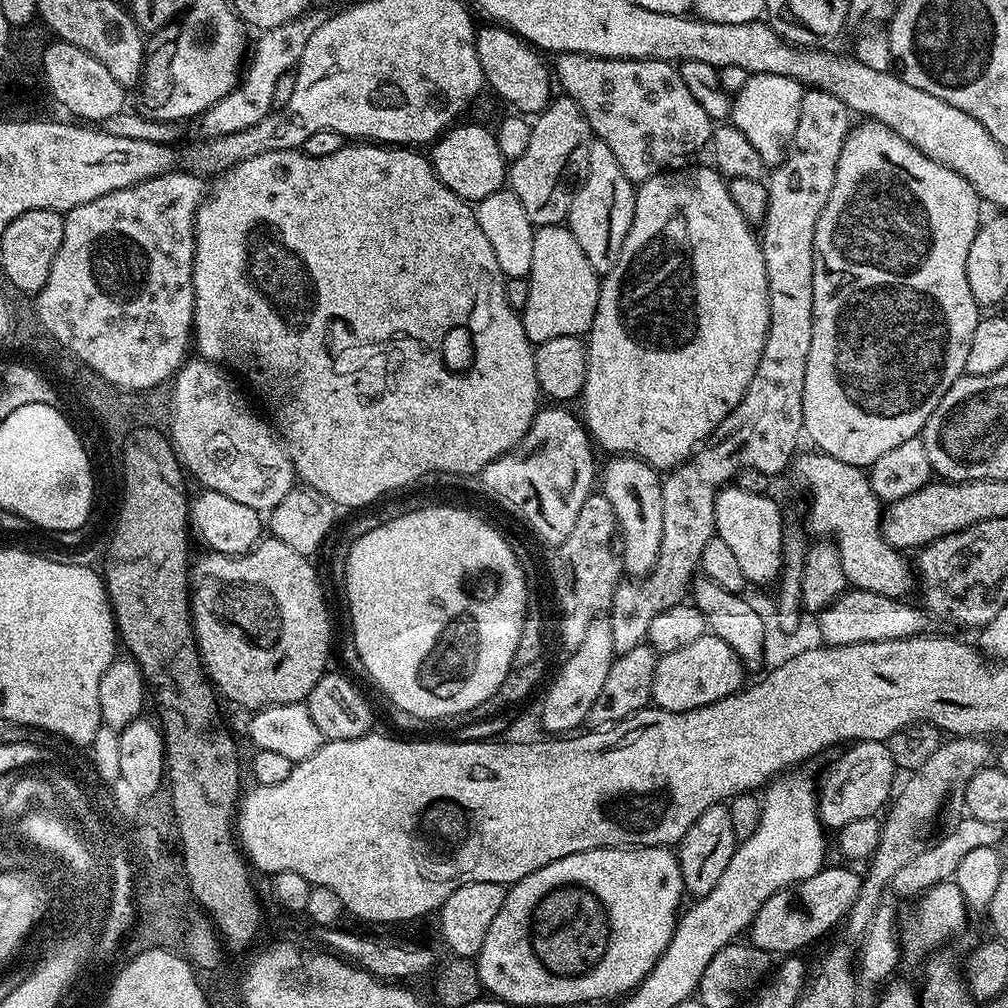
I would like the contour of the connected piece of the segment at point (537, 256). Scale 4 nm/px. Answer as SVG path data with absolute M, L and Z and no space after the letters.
M555 224L536 228L534 262L526 279L530 286L530 299L522 309L522 319L533 345L550 342L550 338L587 337L598 310L601 277L594 266L590 266L590 258L582 254L578 238L574 238L568 227Z

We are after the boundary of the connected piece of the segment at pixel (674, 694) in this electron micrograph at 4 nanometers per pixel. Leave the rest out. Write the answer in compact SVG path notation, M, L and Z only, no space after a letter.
M705 634L688 646L657 659L651 703L667 712L692 712L741 691L745 687L744 672L746 665L730 646L726 646L726 642L722 642L722 638Z

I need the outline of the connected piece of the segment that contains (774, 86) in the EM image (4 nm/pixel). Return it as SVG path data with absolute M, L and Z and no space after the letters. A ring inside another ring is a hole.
M753 73L746 86L732 96L730 122L749 139L767 167L777 166L788 154L797 132L805 91L803 84L791 76Z

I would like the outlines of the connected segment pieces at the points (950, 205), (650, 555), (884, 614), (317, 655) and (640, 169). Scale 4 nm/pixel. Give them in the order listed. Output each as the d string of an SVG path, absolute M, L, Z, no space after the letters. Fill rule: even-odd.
M868 118L863 122L865 124L860 124L857 128L855 125L849 131L846 142L842 146L842 154L838 158L838 170L834 174L834 190L830 190L830 198L826 202L814 230L814 310L812 311L814 334L810 338L810 354L806 358L806 382L804 383L804 393L802 394L802 410L804 411L804 432L807 439L809 436L816 443L813 445L819 451L830 458L838 458L838 462L846 462L855 468L867 469L874 462L878 462L878 458L882 458L882 454L894 450L894 446L899 446L901 442L920 436L923 433L924 424L930 418L930 414L934 414L934 406L938 406L942 394L946 394L946 390L950 390L950 386L959 376L965 375L966 354L970 351L971 340L974 339L974 326L978 326L978 322L982 318L981 305L977 304L975 298L970 294L970 282L966 278L966 258L970 254L970 242L974 242L976 232L982 223L982 215L980 216L982 201L974 190L974 186L970 186L970 182L966 182L966 178L962 178L960 172L950 170L945 164L941 164L939 160L933 157L923 156L914 145L908 144L900 136L897 136L895 132L891 132L879 120Z
M612 454L607 459L599 469L598 484L604 487L602 494L616 515L619 539L624 539L622 568L629 577L643 578L654 566L662 546L662 476L652 465L636 456Z
M849 587L844 593L839 596L836 600L832 601L823 612L819 613L818 620L820 620L820 636L825 645L828 646L850 646L851 644L865 644L866 642L882 642L883 640L901 640L902 638L910 638L911 636L922 636L929 631L928 620L930 621L930 616L923 607L915 606L916 608L911 608L910 605L904 604L903 599L893 598L890 596L883 596L882 594L874 594L870 590L862 590L861 588Z
M275 538L261 539L248 552L240 556L224 556L221 552L209 551L200 561L193 563L190 568L190 607L192 610L192 627L196 629L196 645L200 647L200 659L204 662L204 671L215 691L221 697L233 700L244 708L259 710L272 704L299 704L307 701L310 690L318 684L326 674L324 668L328 664L328 651L332 648L332 620L328 617L328 604L324 601L324 588L316 577L316 568L309 557L298 554L286 546L286 542Z
M562 52L559 53L555 57L556 60L556 68L554 64L554 76L555 79L558 81L559 87L560 84L563 89L563 91L572 99L574 102L578 102L578 106L583 110L584 117L586 118L586 122L590 127L592 127L592 134L595 139L601 140L602 143L604 143L606 146L610 146L610 151L614 154L614 158L618 158L618 166L622 166L622 170L626 174L626 178L628 180L631 180L633 185L639 186L644 183L644 181L649 180L651 176L657 176L659 172L666 172L669 171L673 166L679 165L681 162L679 160L684 160L687 158L687 156L692 156L695 154L696 151L699 150L700 147L707 145L709 141L711 141L712 133L714 131L714 121L710 119L710 117L706 114L706 110L702 110L702 106L698 106L698 101L695 100L693 96L690 94L689 88L686 86L686 82L682 82L682 78L680 77L680 70L679 67L675 63L666 61L666 60L611 60L610 58L606 58L605 56L587 56L586 54L582 54L581 52Z

